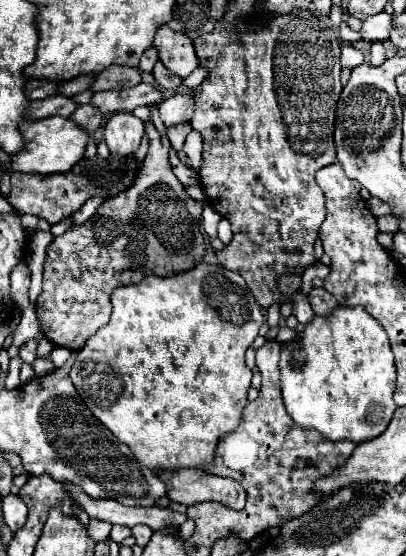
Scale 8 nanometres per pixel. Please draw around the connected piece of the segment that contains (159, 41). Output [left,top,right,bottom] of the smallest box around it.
[153,24,199,78]

